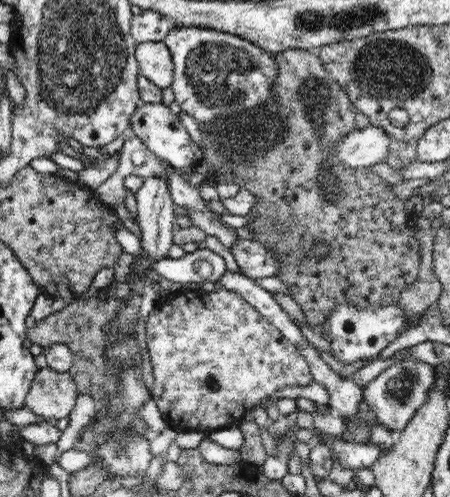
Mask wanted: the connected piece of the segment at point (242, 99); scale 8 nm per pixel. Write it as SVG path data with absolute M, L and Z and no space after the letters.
M192 26L173 27L163 42L173 58L174 74L171 88L176 97L175 102L180 105L184 113L194 117L200 128L209 127L217 118L235 117L238 113L247 113L276 102L278 97L270 90L279 73L276 54L228 32Z

